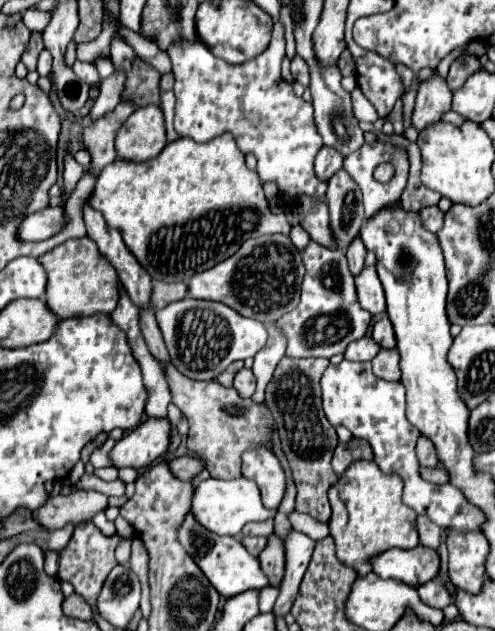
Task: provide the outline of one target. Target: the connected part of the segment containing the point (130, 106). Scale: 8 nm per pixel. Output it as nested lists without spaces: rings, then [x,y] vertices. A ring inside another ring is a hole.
[[[122,101],[116,110],[106,114],[104,118],[92,122],[90,128],[84,130],[84,144],[92,156],[92,172],[98,174],[106,164],[116,160],[114,138],[120,126],[128,120],[128,116],[136,110],[136,102]]]

